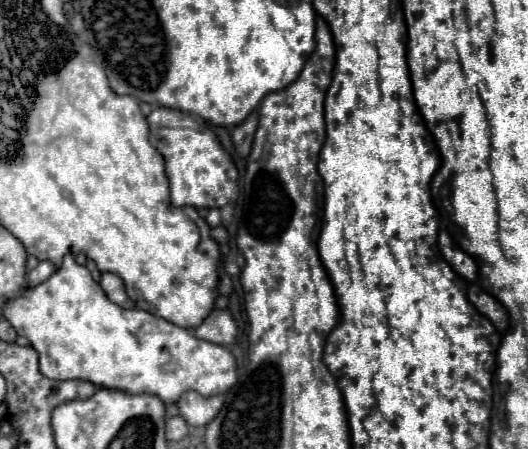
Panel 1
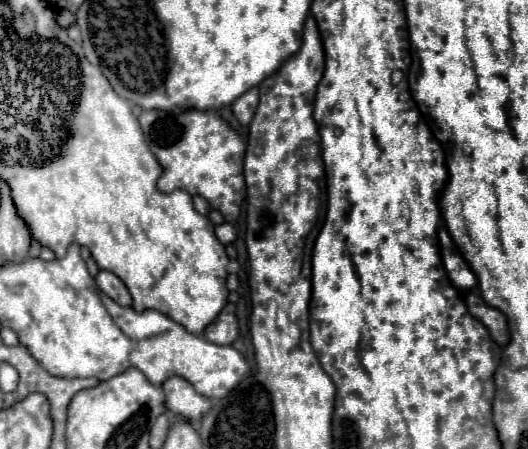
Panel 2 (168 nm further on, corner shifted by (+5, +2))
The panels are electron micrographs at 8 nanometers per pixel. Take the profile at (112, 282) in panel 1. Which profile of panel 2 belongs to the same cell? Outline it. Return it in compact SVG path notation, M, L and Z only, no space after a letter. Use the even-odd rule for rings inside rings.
M100 270L96 276L96 284L106 296L110 296L120 306L132 306L132 296L130 296L128 288L124 286L124 282L116 274Z

